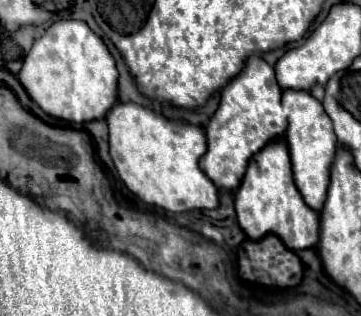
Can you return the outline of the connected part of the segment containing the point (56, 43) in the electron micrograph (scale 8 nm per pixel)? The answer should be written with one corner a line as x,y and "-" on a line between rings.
61,19
45,29
31,45
19,71
19,81
29,97
51,117
85,123
103,119
117,101
115,59
99,35
85,21

